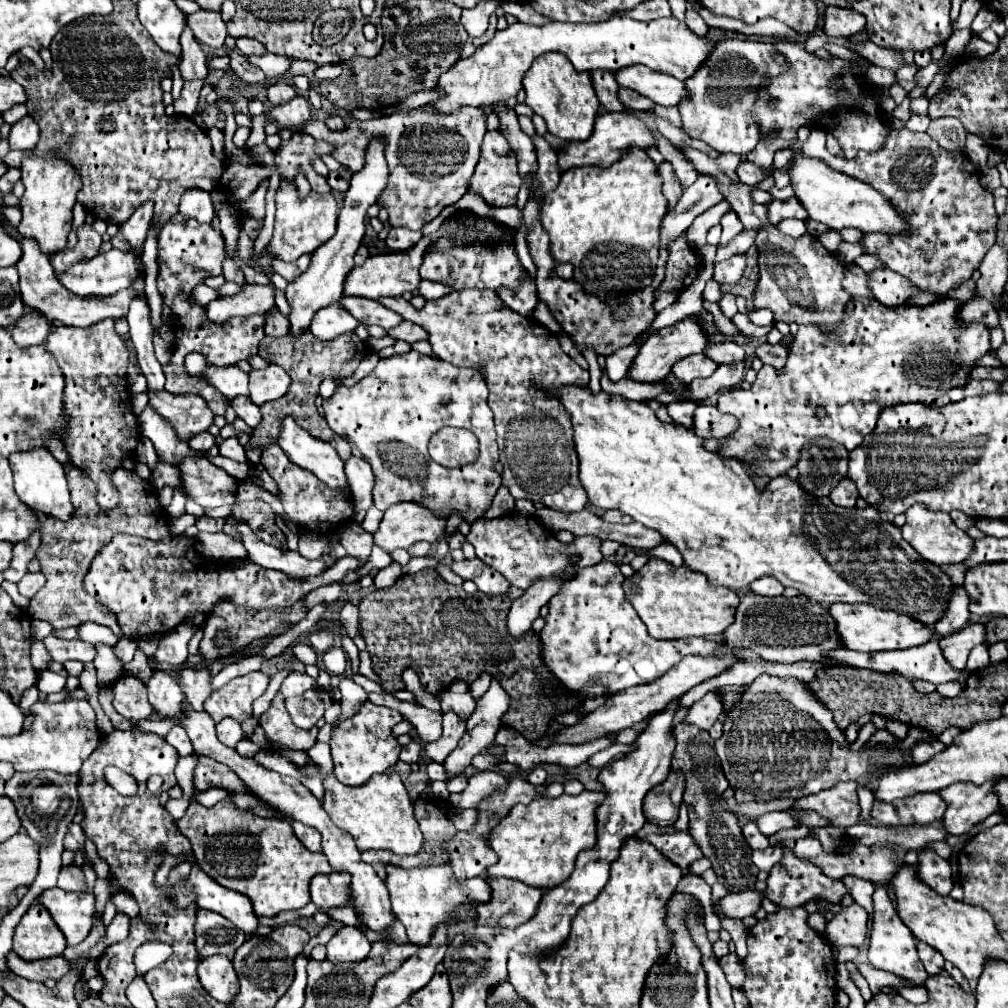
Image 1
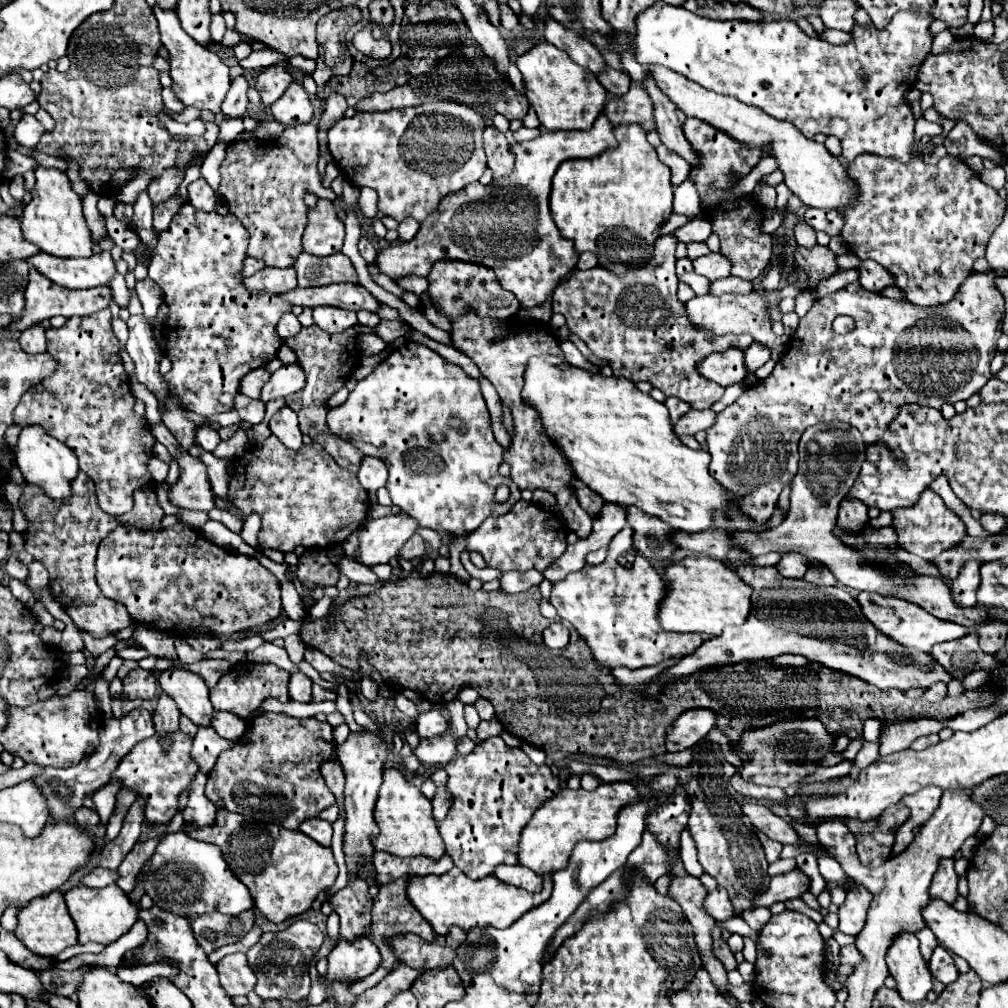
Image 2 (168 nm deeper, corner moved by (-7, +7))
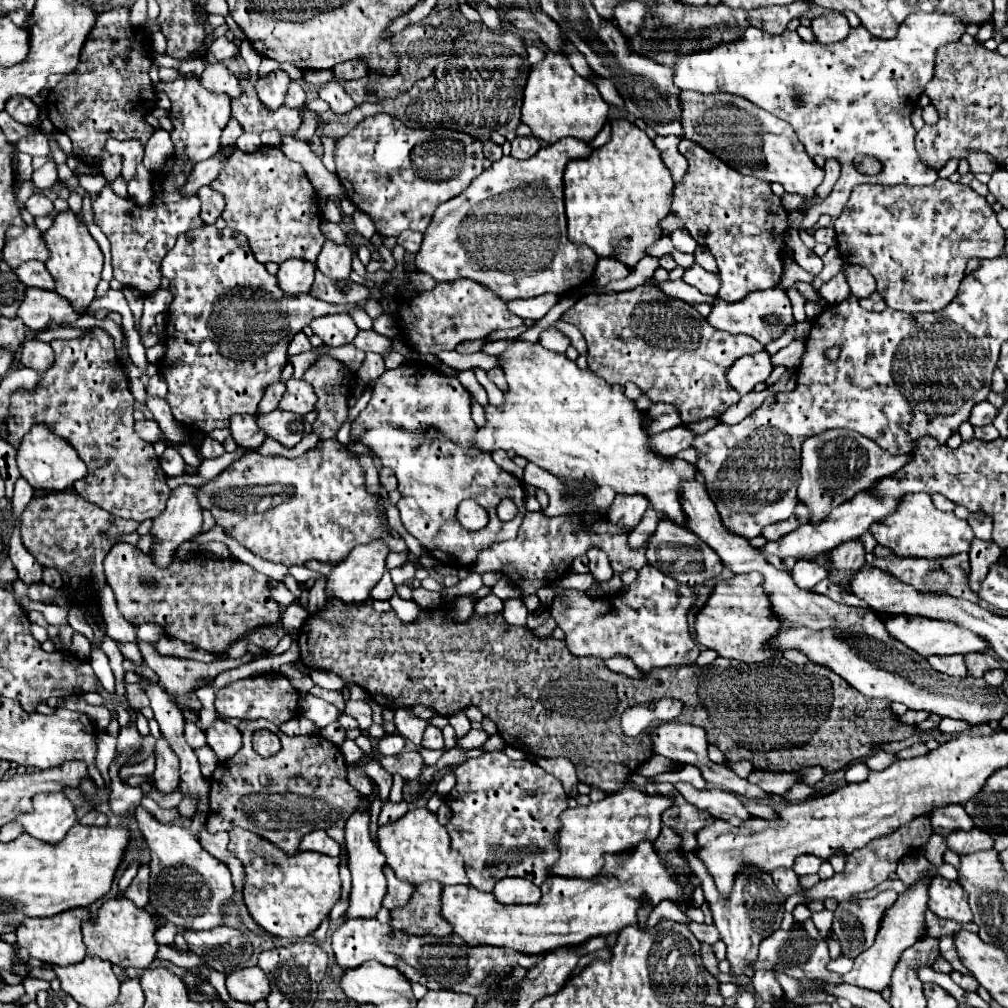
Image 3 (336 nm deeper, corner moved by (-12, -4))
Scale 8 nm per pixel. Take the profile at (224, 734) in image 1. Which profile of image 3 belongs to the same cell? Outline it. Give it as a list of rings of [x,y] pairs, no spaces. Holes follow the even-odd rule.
[[[216,719],[204,733],[208,737],[208,747],[212,747],[218,761],[230,759],[234,753],[238,753],[238,747],[242,747],[240,731],[220,719]]]

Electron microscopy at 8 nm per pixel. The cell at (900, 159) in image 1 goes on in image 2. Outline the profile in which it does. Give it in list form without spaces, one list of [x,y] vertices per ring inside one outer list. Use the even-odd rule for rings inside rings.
[[[859,154],[847,168],[849,176],[853,176],[853,180],[857,180],[859,188],[861,188],[861,200],[857,200],[857,204],[853,204],[853,208],[845,208],[843,214],[845,214],[845,226],[841,230],[841,236],[845,238],[845,242],[849,244],[849,250],[859,256],[861,260],[867,260],[869,256],[879,262],[881,266],[889,268],[895,276],[897,276],[897,286],[907,294],[907,300],[917,304],[917,306],[937,306],[937,304],[947,304],[957,288],[965,282],[965,278],[971,274],[973,270],[973,264],[977,258],[983,258],[985,256],[985,244],[989,242],[989,236],[993,234],[993,230],[997,228],[997,224],[1001,222],[1001,216],[1005,214],[1005,200],[1001,200],[1001,196],[997,194],[997,190],[993,190],[991,186],[983,184],[979,174],[973,172],[961,158],[957,156],[943,156],[939,158],[937,164],[933,166],[925,166],[925,156],[923,154],[911,154],[911,160],[909,162],[899,162],[895,158],[883,158],[883,156],[877,156],[877,154]]]

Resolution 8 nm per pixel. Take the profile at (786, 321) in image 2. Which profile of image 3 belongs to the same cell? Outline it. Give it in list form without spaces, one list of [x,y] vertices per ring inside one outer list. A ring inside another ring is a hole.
[[[790,287],[786,293],[788,293],[792,303],[794,319],[796,321],[804,321],[806,319],[806,313],[804,313],[804,301],[806,299],[804,299],[804,295],[796,287]]]

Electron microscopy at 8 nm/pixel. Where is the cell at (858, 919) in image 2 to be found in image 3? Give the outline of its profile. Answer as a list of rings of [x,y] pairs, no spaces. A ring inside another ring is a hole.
[[[882,891],[872,899],[840,901],[834,911],[832,931],[842,945],[842,955],[856,959],[862,951],[872,947],[880,931],[882,917],[898,899],[896,891]]]

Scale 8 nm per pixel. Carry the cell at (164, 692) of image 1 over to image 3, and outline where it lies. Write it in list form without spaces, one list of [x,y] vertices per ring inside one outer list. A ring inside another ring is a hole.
[[[160,737],[156,741],[156,771],[154,771],[154,787],[170,795],[178,791],[180,785],[180,773],[178,773],[178,759],[174,759],[174,751],[166,747],[166,741]]]

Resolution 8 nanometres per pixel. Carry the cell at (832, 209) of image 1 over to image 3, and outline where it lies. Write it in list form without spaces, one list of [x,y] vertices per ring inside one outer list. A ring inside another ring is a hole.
[[[682,91],[682,127],[684,137],[698,143],[726,165],[742,175],[752,175],[768,183],[782,183],[786,193],[814,197],[816,187],[824,179],[824,171],[806,155],[796,131],[782,119],[758,109],[754,103],[728,95],[704,95],[698,91]],[[762,133],[762,149],[760,149]]]

